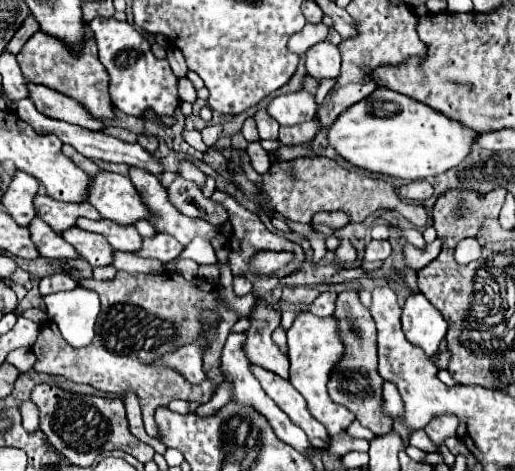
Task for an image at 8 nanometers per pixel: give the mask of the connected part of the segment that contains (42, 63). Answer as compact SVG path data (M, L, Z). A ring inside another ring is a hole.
M37 32L27 40L23 50L17 54L17 62L21 66L23 76L33 84L45 84L69 98L81 102L91 114L103 114L103 118L113 118L113 104L109 100L109 76L99 62L97 44L93 38L87 38L87 44L79 56L73 56L67 46L43 32Z

